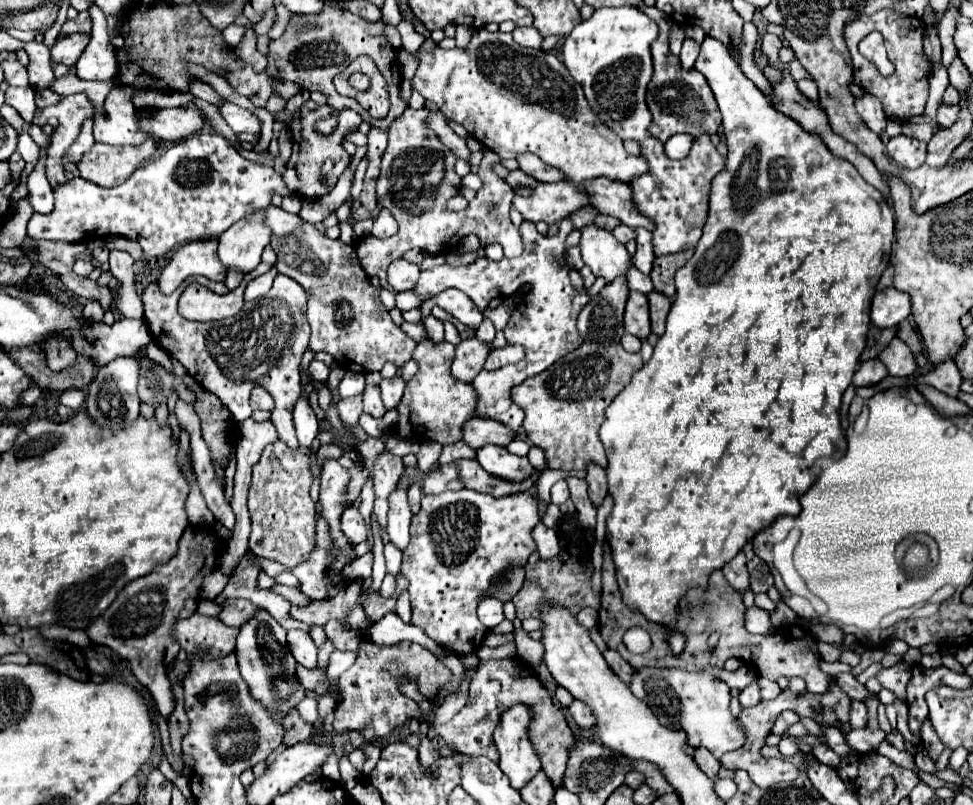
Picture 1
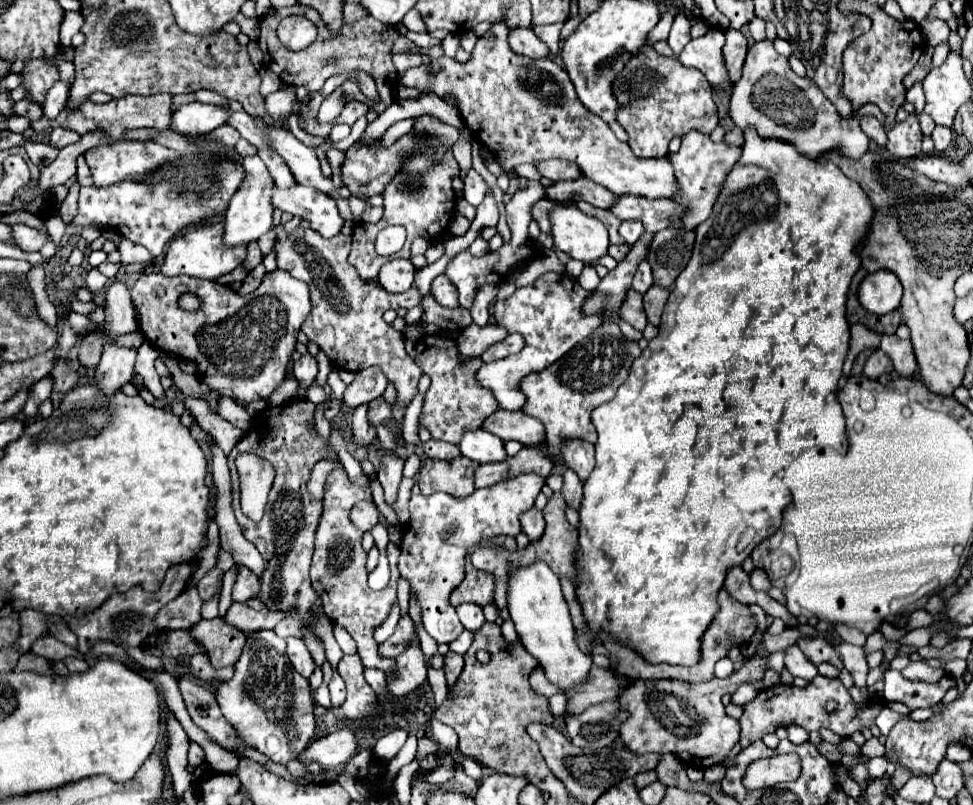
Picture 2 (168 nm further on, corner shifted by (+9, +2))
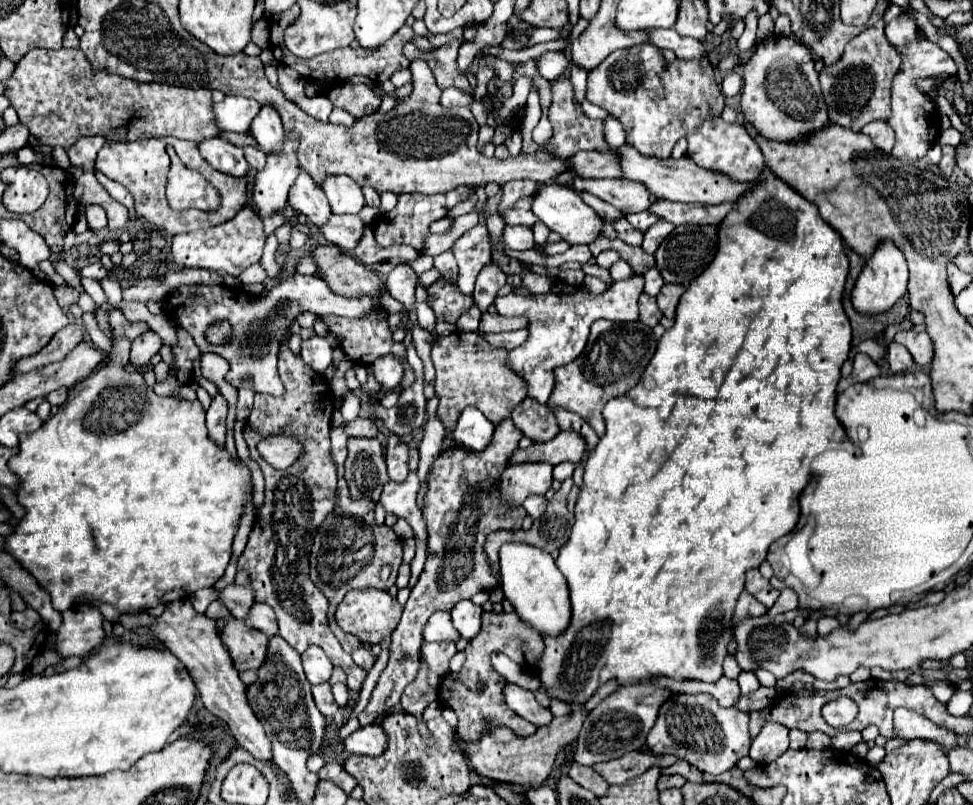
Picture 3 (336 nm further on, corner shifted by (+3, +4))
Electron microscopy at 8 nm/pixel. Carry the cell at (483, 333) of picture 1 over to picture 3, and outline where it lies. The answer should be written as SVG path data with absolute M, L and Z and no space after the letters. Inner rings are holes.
M490 262L490 266L484 266L476 280L474 300L480 306L482 312L488 310L488 306L494 302L494 298L500 294L500 290L506 286L506 274L500 270L496 262Z

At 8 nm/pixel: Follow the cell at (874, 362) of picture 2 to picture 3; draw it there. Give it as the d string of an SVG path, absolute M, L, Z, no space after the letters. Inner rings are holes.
M892 342L888 346L888 364L894 374L914 370L914 358L910 356L910 352L902 344L896 344L896 342Z

